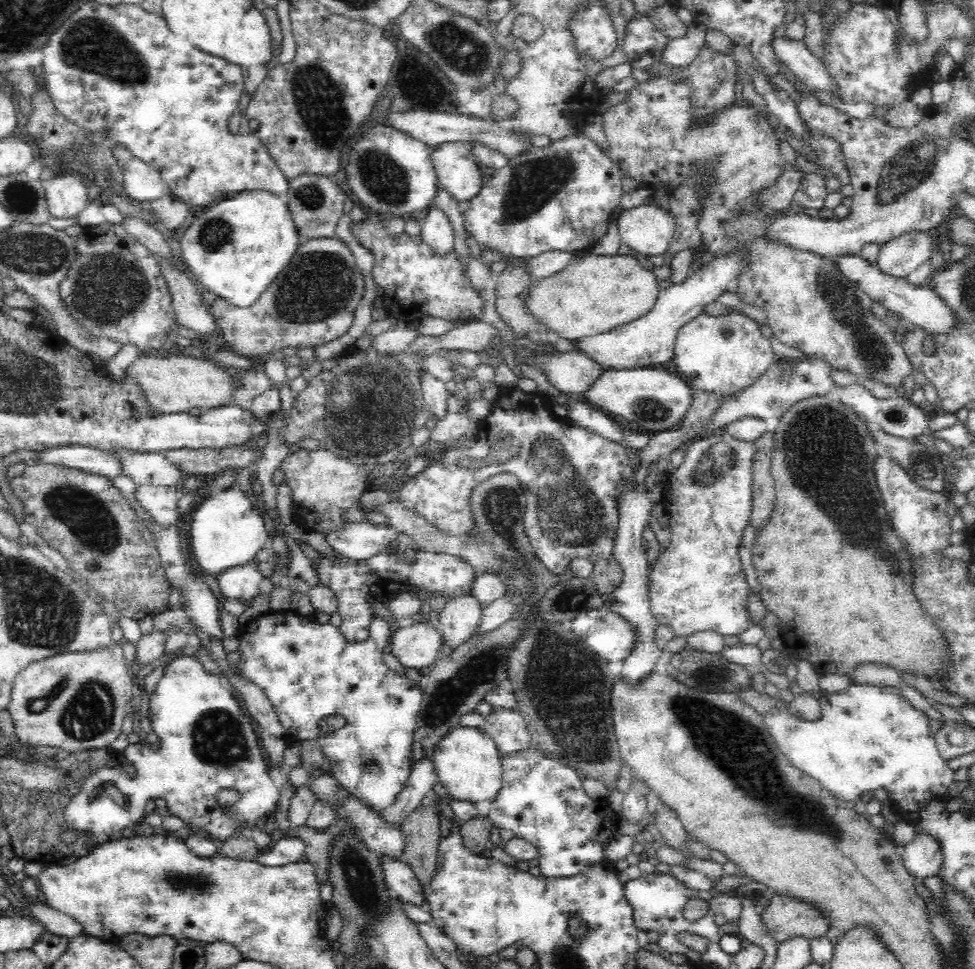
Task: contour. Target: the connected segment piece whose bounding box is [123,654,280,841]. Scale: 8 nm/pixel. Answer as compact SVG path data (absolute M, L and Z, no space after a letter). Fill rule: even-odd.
M187 654L186 656L174 659L166 667L164 667L164 674L162 675L162 678L156 685L154 692L152 692L149 696L148 718L152 724L152 730L158 736L158 740L160 745L162 745L162 748L160 748L160 750L153 751L150 749L148 744L141 741L128 743L123 751L123 754L136 771L134 780L138 780L138 782L142 783L144 796L153 800L158 798L163 799L166 802L166 808L170 808L170 811L180 819L180 823L184 823L184 826L182 827L184 831L201 831L213 840L217 839L219 841L223 841L226 840L226 838L230 838L230 834L234 834L234 832L242 832L241 827L254 827L256 820L258 820L260 816L275 813L274 811L277 808L277 802L280 798L279 783L262 757L264 749L261 749L258 744L258 740L260 740L260 738L252 728L252 722L244 715L244 713L242 713L235 697L232 695L232 690L220 677L218 677L218 675L214 675L211 674L210 671L206 671L204 665L200 664L200 661L196 660L196 657ZM224 789L234 789L241 795L240 800L238 800L234 806L223 808L223 806L219 804L217 795L220 790Z

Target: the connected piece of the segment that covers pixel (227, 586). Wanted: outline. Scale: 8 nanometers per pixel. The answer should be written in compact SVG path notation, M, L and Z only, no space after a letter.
M250 561L222 569L215 578L219 584L217 593L222 599L238 600L240 603L248 604L259 594L263 576L256 564Z

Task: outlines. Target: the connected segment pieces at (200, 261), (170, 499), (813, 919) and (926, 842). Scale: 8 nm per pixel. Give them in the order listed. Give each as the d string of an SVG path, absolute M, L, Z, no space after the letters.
M242 191L199 210L180 239L188 273L205 288L239 307L251 305L272 284L300 245L287 200L273 192Z
M136 486L134 496L142 508L148 511L152 518L162 524L179 523L181 515L178 510L180 497L179 488L172 486Z
M774 894L762 910L762 919L770 932L769 936L777 942L784 942L792 936L806 936L810 940L832 932L826 910L814 901L790 895Z
M920 832L914 836L914 840L904 844L901 851L904 865L915 879L939 874L943 855L941 840L937 838L937 834Z

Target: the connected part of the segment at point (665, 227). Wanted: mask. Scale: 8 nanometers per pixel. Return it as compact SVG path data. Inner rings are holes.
M645 202L624 209L616 221L620 238L635 255L664 257L675 232L675 220L666 209Z

